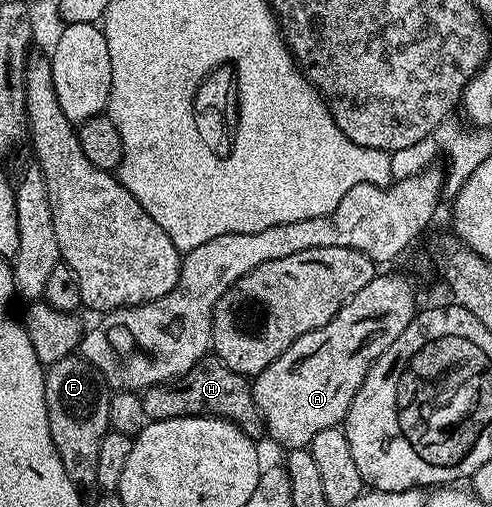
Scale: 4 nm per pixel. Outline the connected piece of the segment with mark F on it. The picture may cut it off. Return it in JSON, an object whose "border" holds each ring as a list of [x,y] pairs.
{"border":[[[78,353],[64,357],[64,361],[49,364],[45,377],[48,425],[56,453],[60,453],[60,461],[64,461],[64,473],[68,473],[68,477],[78,488],[86,489],[86,486],[96,484],[100,441],[104,441],[106,432],[111,430],[111,392],[97,369]]]}

